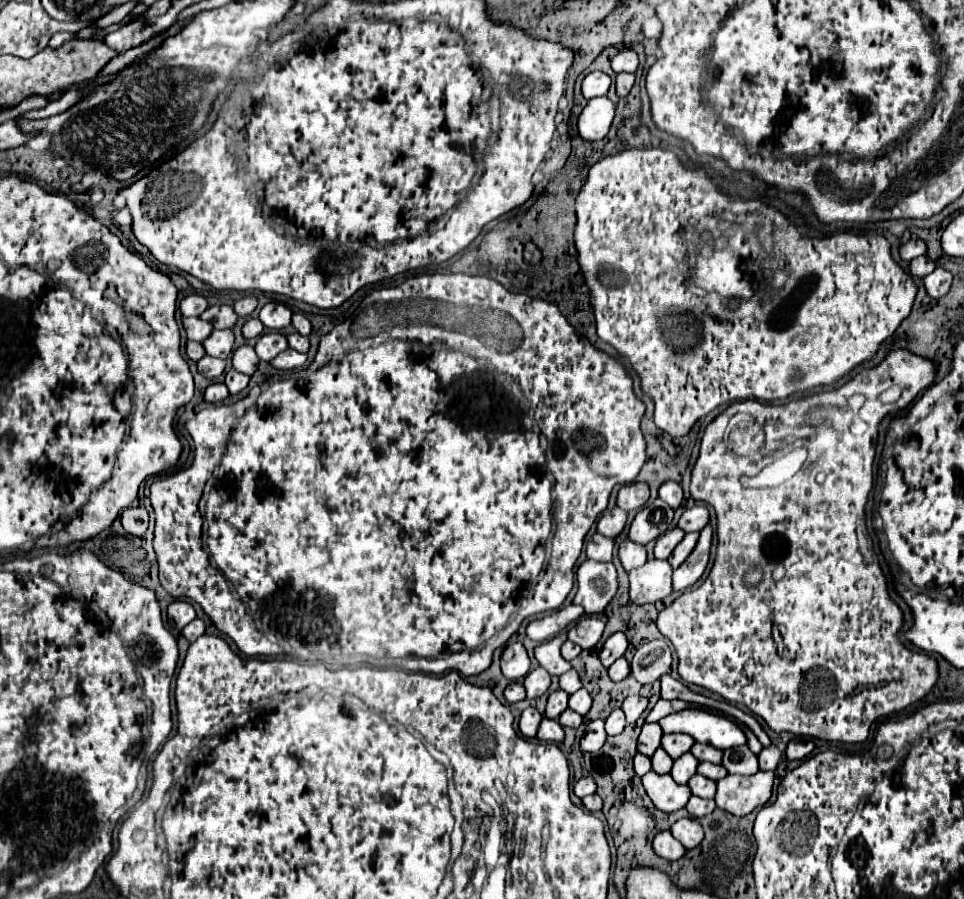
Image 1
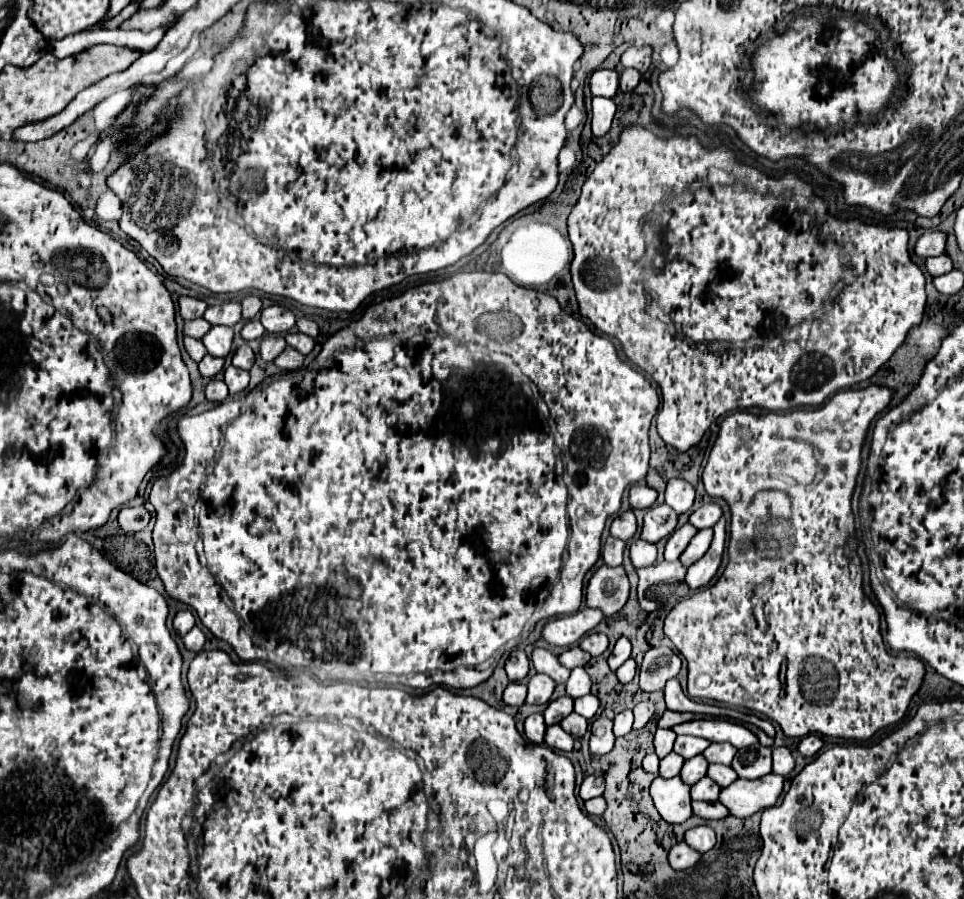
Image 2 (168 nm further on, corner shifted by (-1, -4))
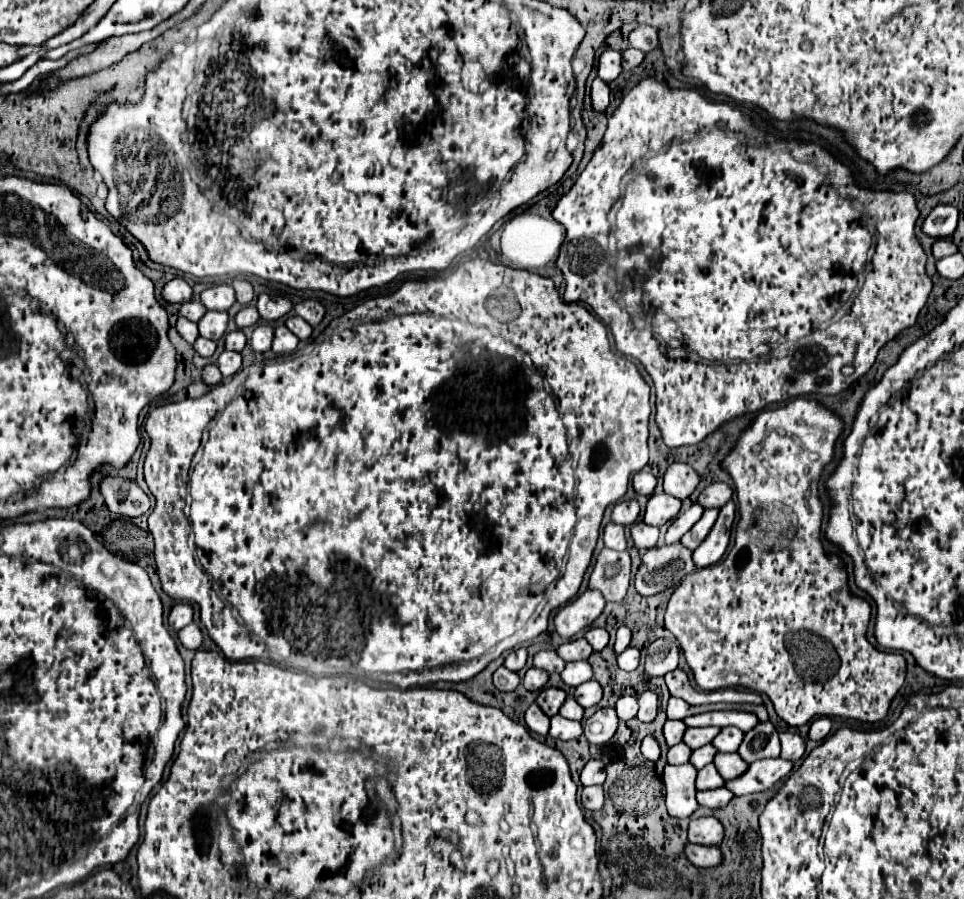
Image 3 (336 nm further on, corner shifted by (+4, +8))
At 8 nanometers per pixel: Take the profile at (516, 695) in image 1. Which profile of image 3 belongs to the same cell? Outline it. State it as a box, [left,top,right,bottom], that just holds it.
[493,666,519,692]

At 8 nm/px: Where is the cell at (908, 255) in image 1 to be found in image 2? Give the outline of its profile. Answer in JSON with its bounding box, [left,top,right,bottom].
[914,232,946,258]

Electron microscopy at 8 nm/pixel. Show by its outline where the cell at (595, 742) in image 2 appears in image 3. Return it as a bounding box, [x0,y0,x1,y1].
[583,708,619,744]

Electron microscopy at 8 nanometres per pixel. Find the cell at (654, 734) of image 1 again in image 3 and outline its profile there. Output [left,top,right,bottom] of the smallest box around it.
[663,720,687,746]

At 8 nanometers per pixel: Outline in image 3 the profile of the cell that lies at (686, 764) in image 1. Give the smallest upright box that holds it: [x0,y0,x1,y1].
[691,744,717,770]

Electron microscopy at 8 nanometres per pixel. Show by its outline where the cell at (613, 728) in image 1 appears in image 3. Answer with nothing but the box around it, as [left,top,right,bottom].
[617,696,637,720]

